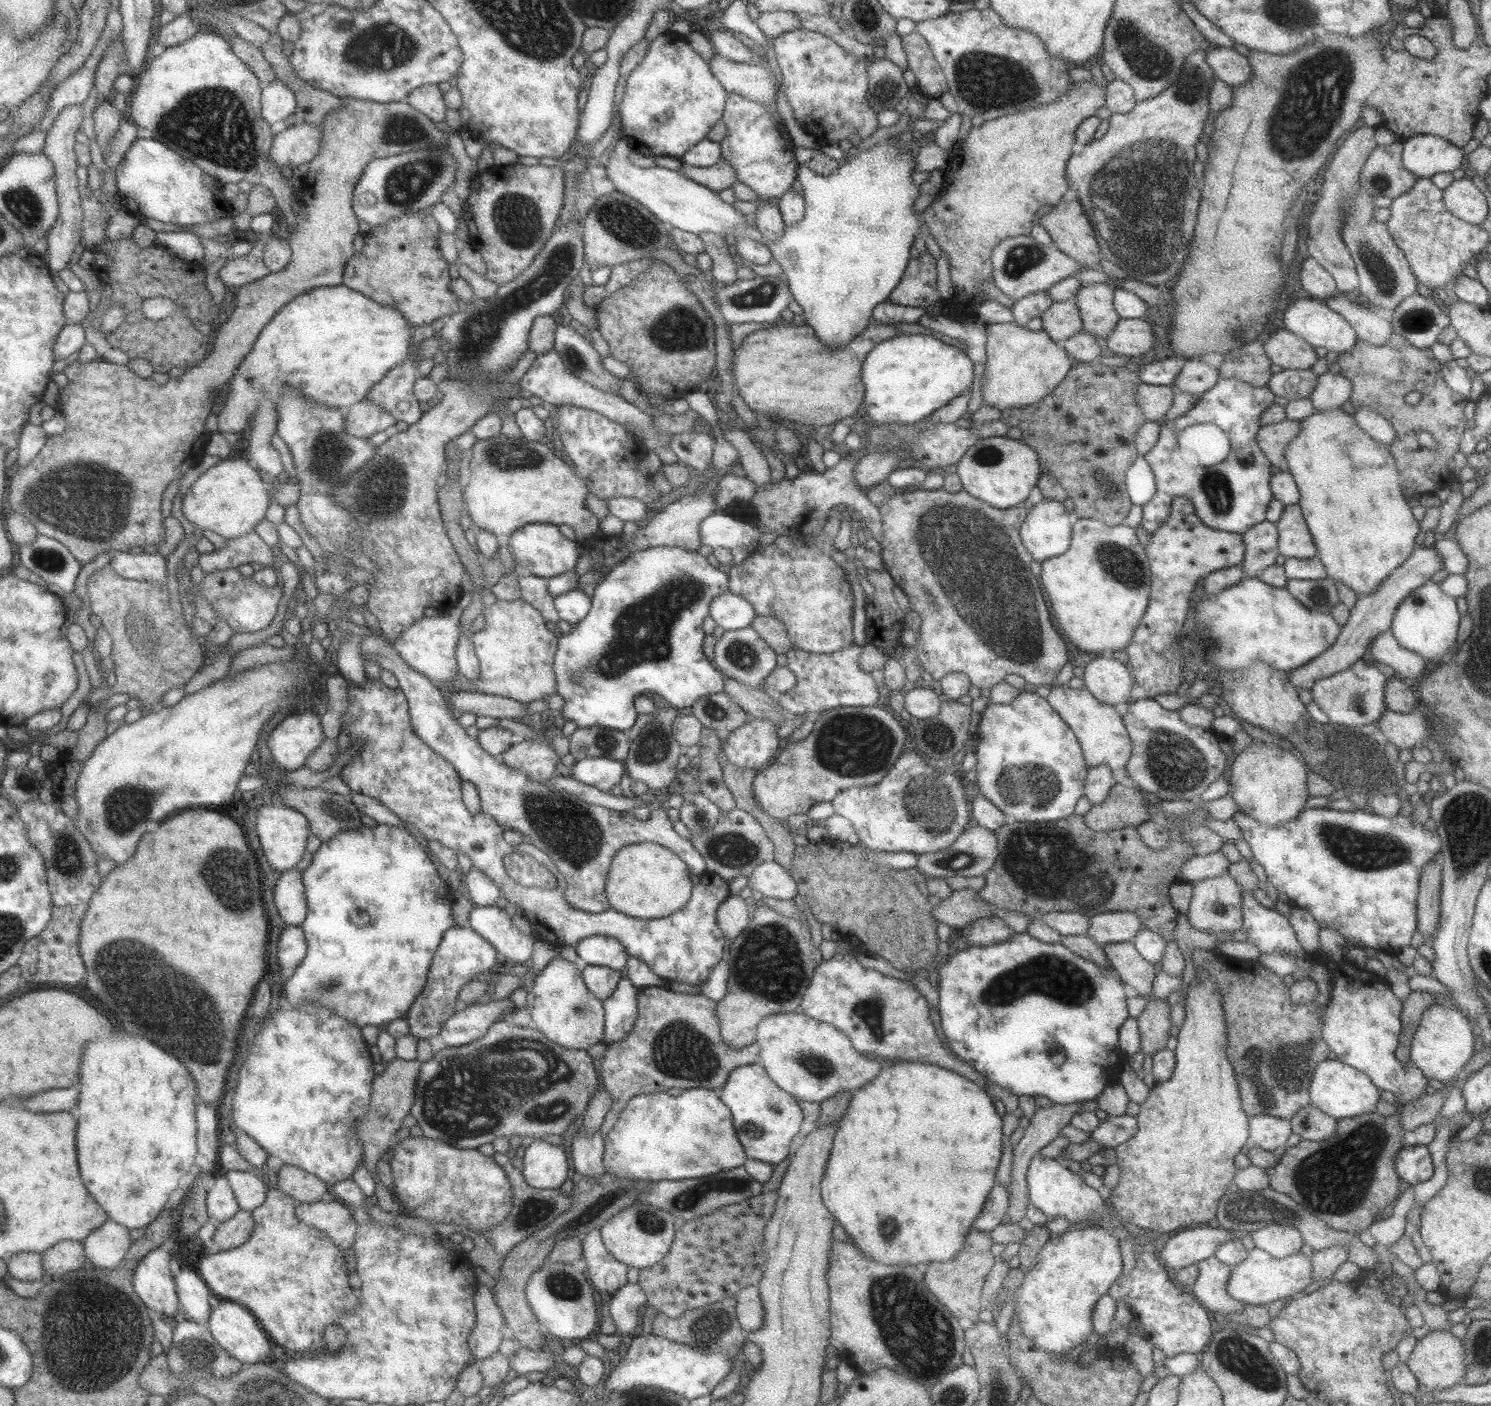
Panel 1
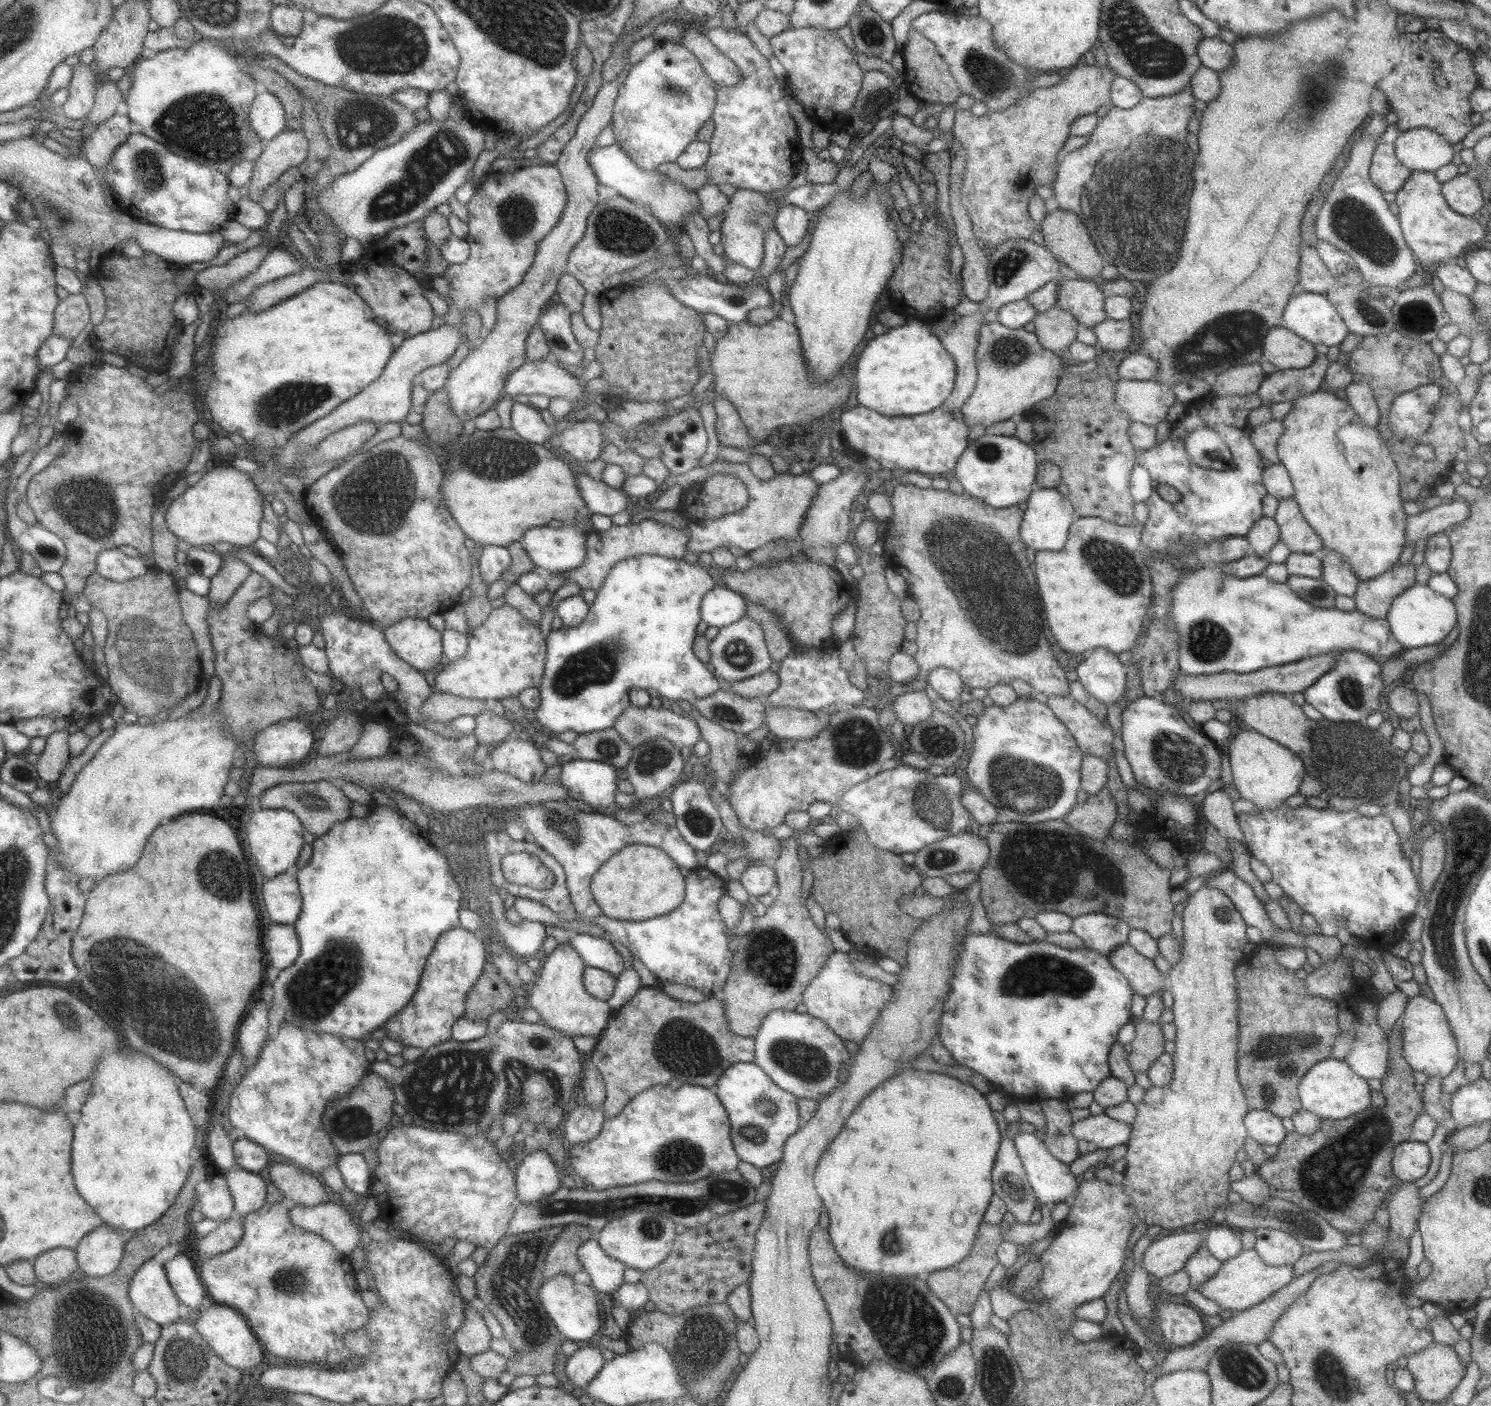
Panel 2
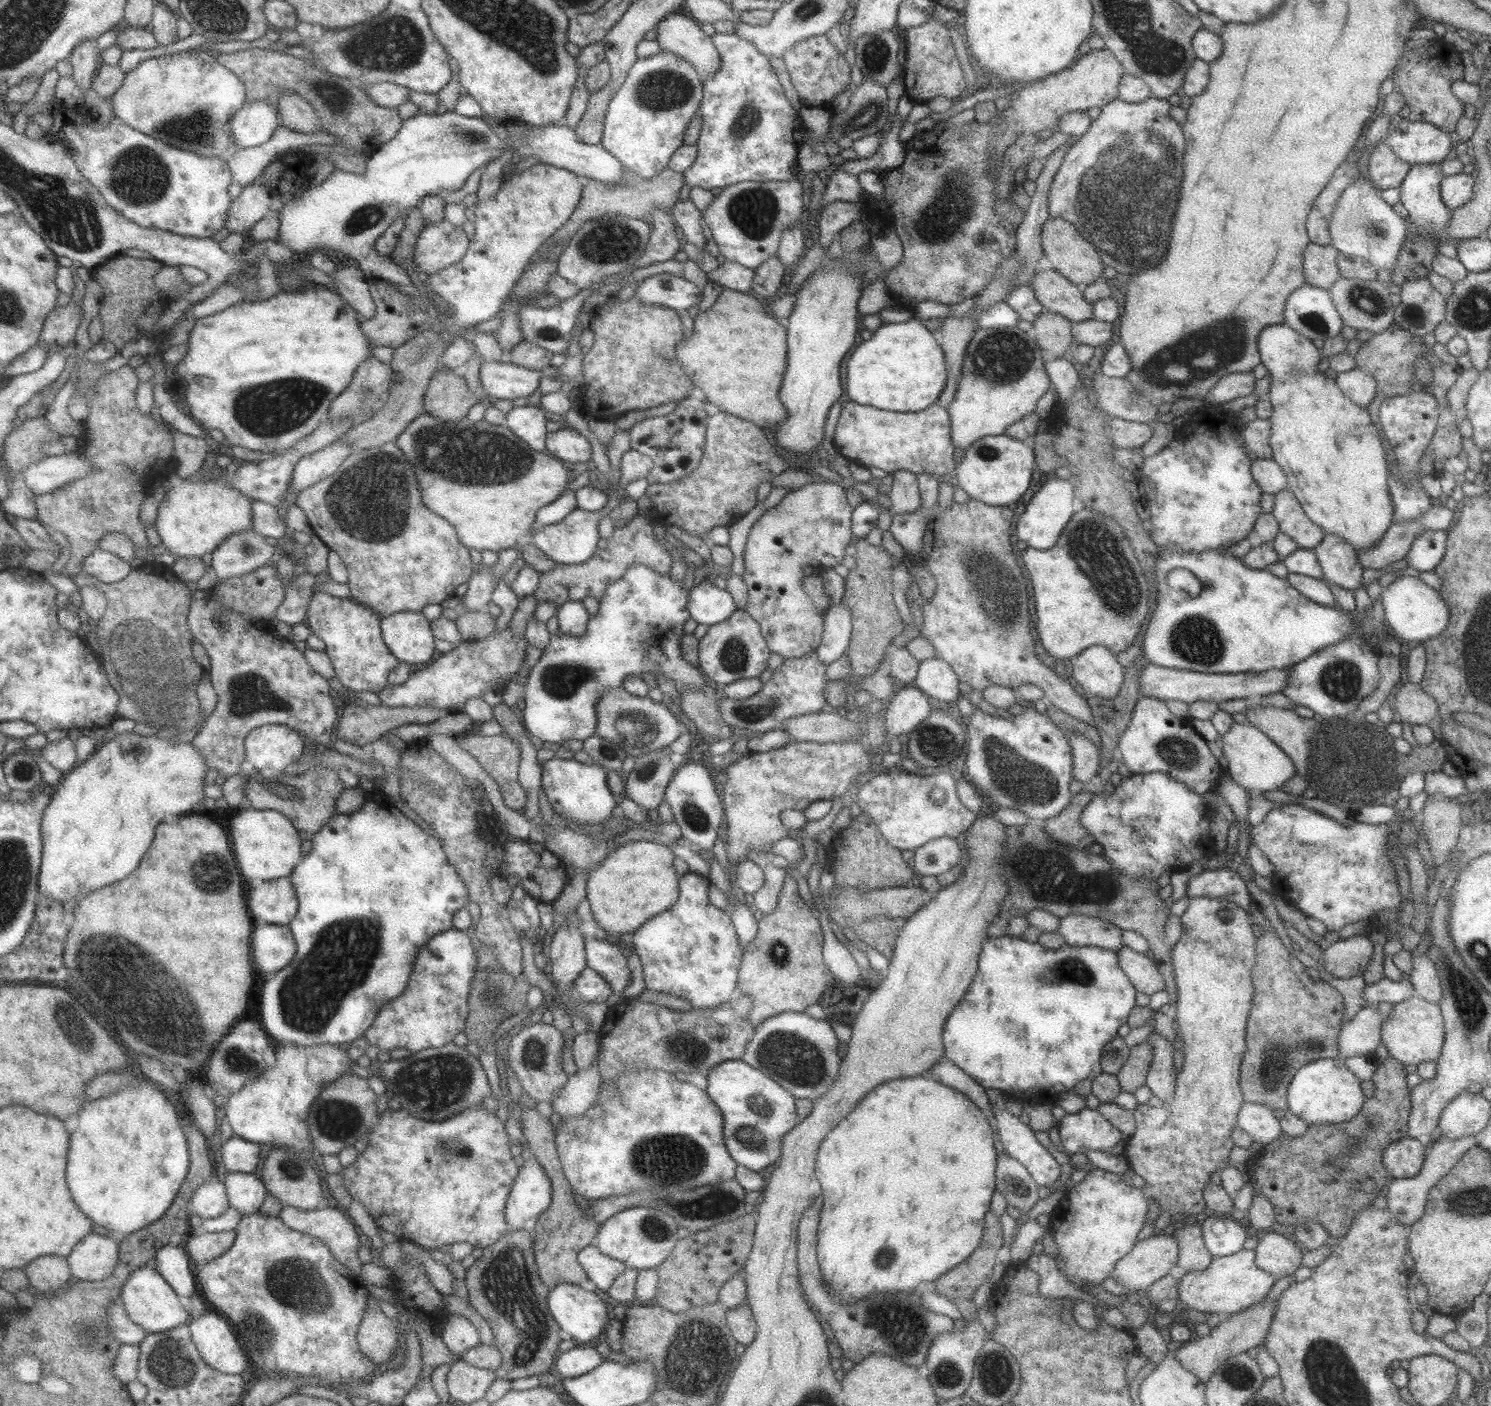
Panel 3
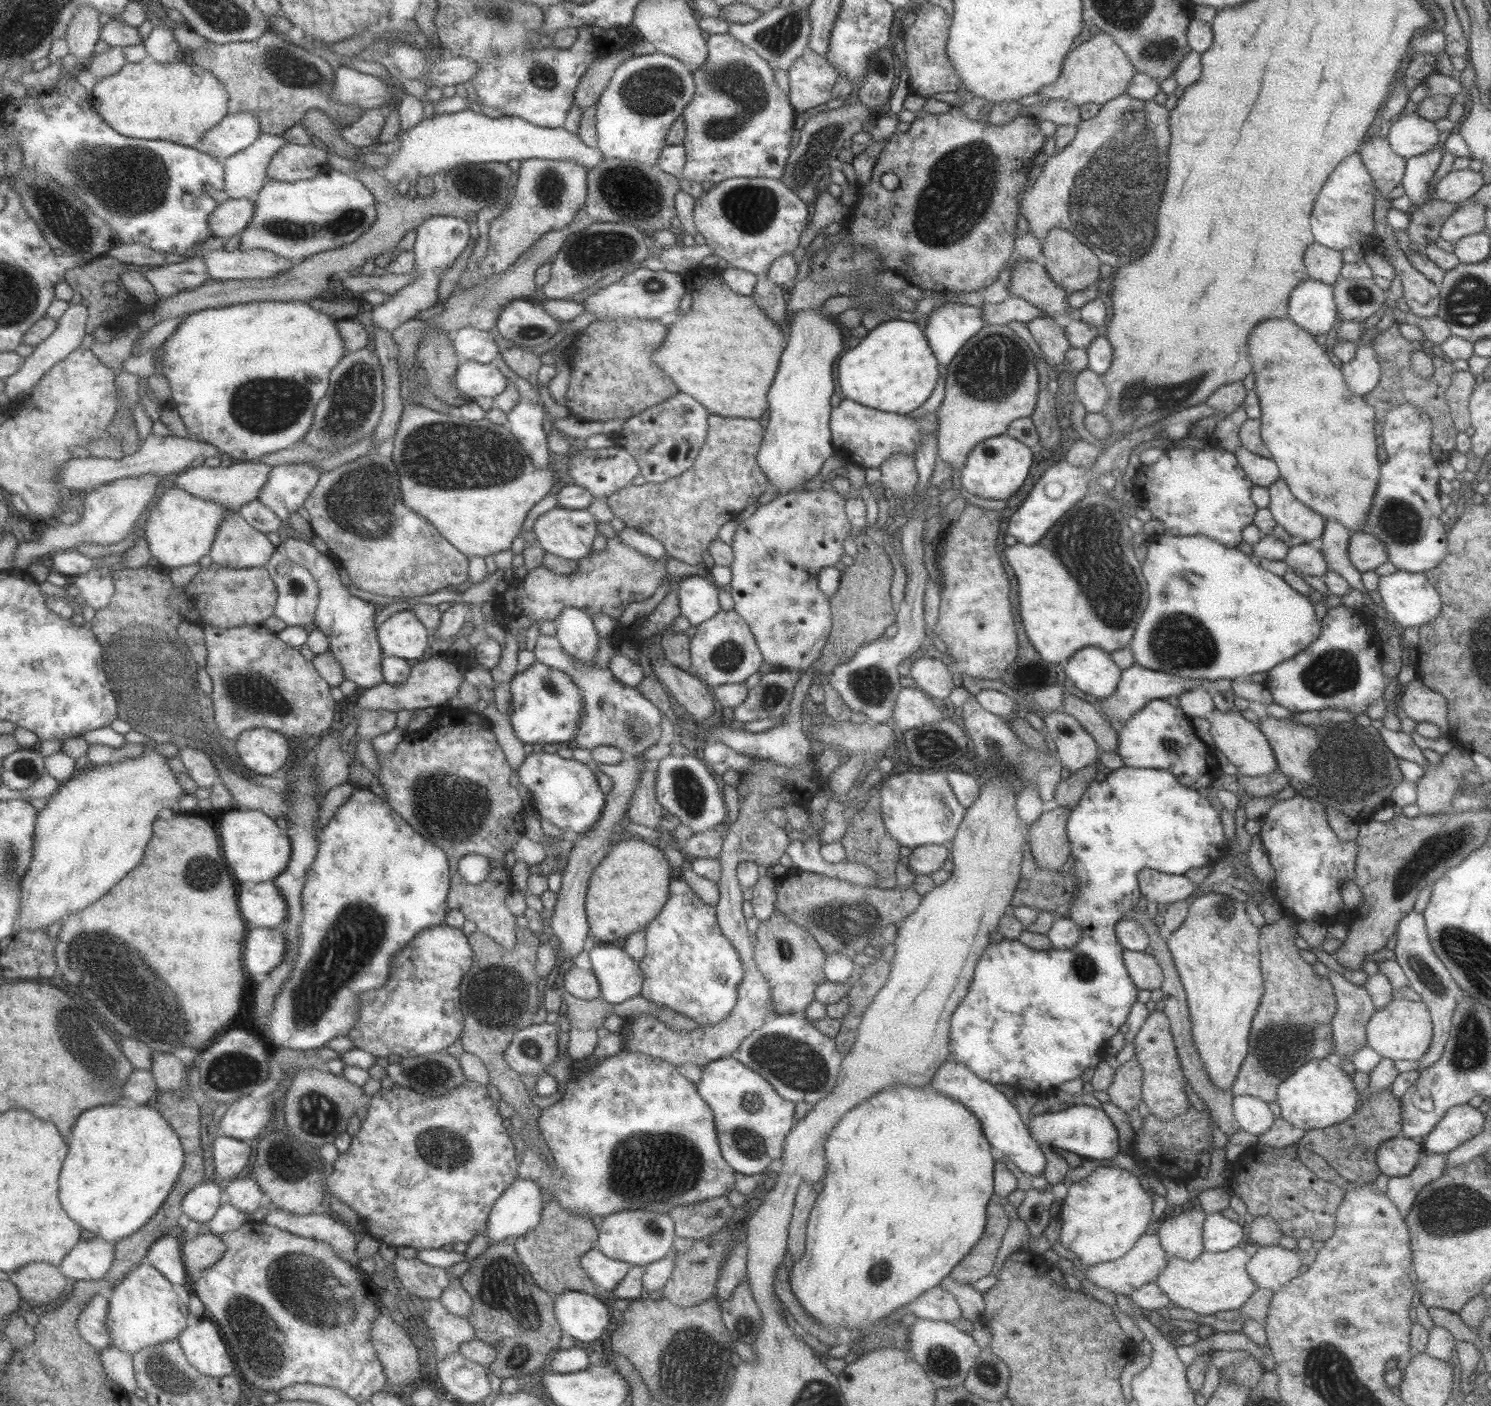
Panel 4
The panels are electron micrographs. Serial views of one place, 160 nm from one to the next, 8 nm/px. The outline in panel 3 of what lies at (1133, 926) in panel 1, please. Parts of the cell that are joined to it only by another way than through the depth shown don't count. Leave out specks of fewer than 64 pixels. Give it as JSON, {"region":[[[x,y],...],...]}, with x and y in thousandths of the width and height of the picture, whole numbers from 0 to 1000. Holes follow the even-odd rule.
{"region":[[[717,650],[711,654],[709,664],[712,664],[717,674],[739,674],[750,676],[753,673],[753,661],[739,653],[732,653],[726,650]]]}

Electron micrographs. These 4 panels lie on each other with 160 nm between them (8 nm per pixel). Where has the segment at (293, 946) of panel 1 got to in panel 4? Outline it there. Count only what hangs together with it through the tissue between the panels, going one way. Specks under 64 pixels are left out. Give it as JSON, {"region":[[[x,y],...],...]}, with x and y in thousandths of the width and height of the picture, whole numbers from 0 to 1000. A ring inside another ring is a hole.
{"region":[[[174,659],[168,661],[164,677],[166,693],[184,692],[190,686],[193,676],[194,669],[189,661]]]}

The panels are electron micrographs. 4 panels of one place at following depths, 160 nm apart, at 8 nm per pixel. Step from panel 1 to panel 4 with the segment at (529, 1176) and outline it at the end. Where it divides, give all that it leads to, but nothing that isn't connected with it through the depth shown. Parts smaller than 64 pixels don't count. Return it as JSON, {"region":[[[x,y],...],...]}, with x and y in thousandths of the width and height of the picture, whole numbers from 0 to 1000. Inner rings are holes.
{"region":[[[353,839],[345,840],[333,855],[329,864],[328,874],[325,878],[329,881],[329,885],[331,885],[341,881],[347,881],[359,873],[363,868],[366,853],[364,846],[358,840]]]}

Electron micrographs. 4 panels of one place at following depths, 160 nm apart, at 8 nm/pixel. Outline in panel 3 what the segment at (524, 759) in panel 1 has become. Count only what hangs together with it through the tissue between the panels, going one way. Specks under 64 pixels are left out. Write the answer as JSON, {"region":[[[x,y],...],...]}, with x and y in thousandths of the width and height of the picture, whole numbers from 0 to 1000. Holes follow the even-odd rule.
{"region":[[[313,521],[308,526],[308,531],[322,543],[335,559],[337,571],[349,577],[353,570],[353,563],[347,558],[347,532],[337,523],[318,523]]]}

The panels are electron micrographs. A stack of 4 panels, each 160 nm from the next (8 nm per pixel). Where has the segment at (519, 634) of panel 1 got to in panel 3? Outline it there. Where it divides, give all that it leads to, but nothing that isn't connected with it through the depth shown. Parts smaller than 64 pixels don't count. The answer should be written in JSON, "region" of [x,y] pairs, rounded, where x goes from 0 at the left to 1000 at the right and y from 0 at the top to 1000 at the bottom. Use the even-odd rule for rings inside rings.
{"region":[[[341,445],[337,450],[329,451],[325,454],[311,456],[301,464],[292,468],[286,476],[276,479],[276,483],[268,488],[261,487],[255,492],[257,501],[263,503],[290,502],[306,506],[313,501],[317,496],[324,496],[327,491],[335,492],[347,481],[354,459],[351,453],[346,453]]]}

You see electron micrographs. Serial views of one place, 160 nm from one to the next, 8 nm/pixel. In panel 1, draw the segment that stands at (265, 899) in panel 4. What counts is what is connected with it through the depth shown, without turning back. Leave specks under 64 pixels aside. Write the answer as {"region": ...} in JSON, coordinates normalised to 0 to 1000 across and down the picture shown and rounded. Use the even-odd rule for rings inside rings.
{"region":[[[196,618],[192,620],[186,632],[184,632],[183,642],[187,646],[188,651],[195,658],[201,659],[206,655],[207,649],[207,639],[206,636],[206,628],[203,620]]]}

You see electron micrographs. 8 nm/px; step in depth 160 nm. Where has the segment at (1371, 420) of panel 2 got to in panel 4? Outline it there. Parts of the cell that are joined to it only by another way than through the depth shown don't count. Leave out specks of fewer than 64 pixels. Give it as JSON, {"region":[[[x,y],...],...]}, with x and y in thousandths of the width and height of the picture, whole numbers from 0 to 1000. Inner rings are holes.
{"region":[[[911,244],[909,255],[901,258],[899,262],[904,276],[912,282],[923,276],[926,270],[926,260],[920,244]]]}

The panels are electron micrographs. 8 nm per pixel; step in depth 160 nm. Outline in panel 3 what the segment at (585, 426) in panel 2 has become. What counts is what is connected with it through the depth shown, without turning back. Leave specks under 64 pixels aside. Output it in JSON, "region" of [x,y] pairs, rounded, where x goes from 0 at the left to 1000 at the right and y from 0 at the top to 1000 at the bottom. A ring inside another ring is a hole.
{"region":[[[378,304],[372,307],[368,307],[365,321],[377,327],[379,330],[397,329],[395,313],[384,304]]]}

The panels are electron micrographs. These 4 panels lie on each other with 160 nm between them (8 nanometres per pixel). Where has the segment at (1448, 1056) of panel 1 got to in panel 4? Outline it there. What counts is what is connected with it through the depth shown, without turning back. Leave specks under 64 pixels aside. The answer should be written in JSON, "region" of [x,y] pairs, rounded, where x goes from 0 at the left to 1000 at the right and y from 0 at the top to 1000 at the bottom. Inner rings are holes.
{"region":[[[936,709],[928,718],[923,718],[915,730],[917,744],[934,755],[952,755],[958,746],[961,738],[961,725],[958,715],[942,710]]]}

